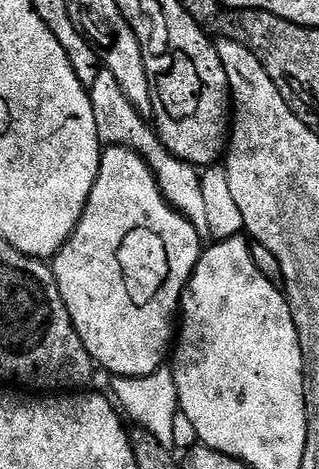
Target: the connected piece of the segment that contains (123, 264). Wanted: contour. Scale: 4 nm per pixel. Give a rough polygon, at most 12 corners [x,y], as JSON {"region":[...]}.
{"region":[[137,152],[100,154],[50,264],[93,361],[165,367],[202,237]]}

